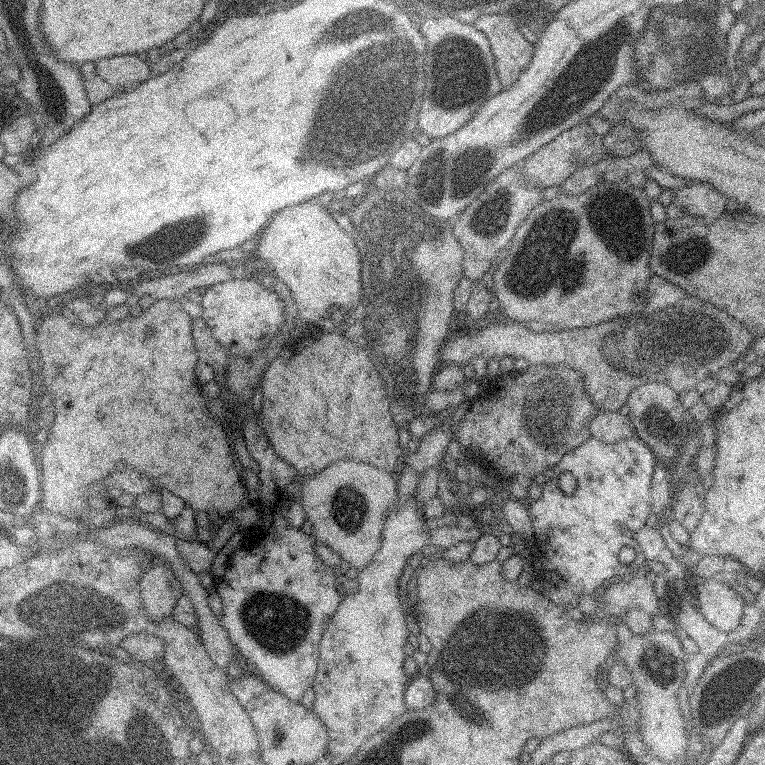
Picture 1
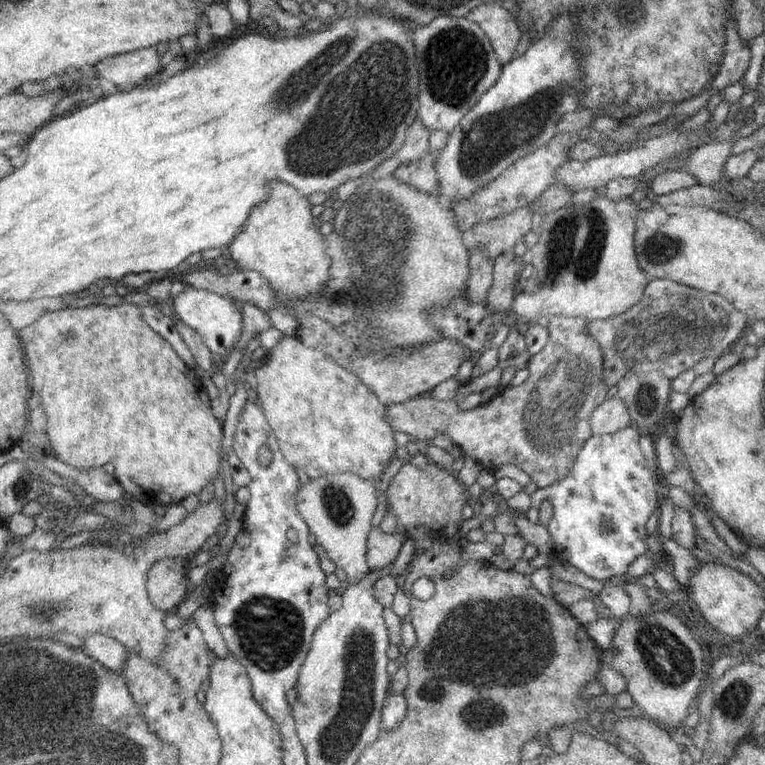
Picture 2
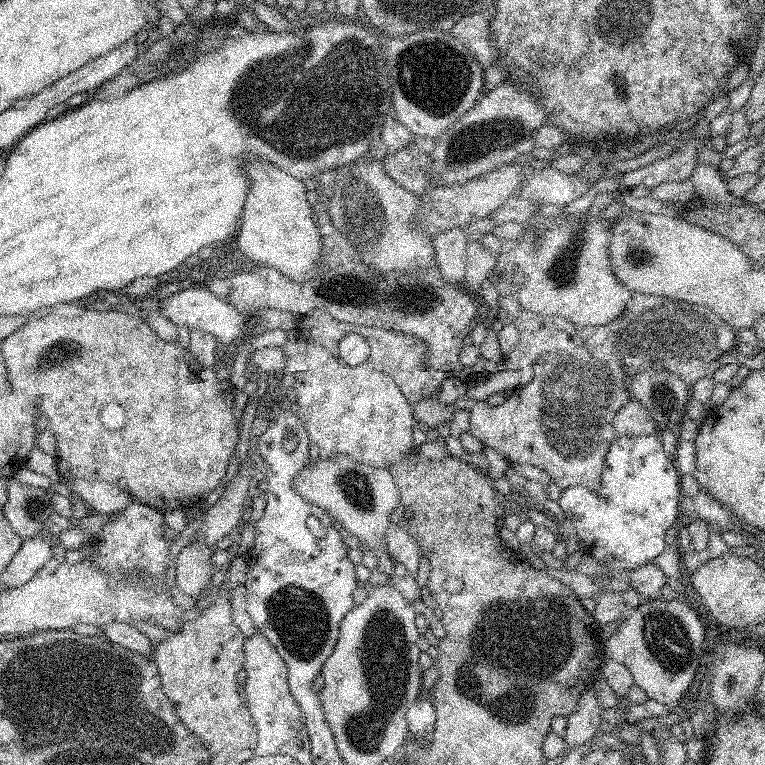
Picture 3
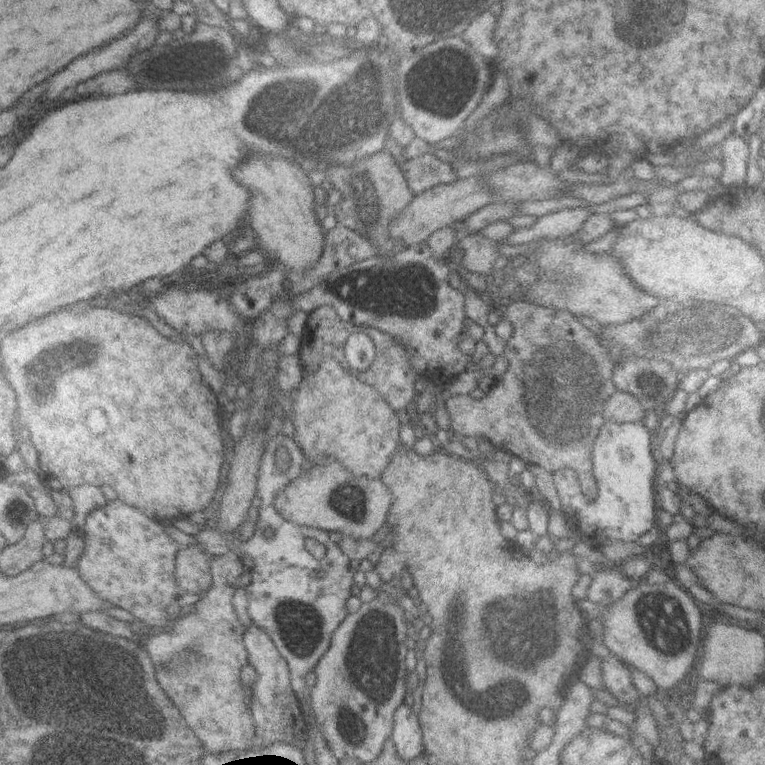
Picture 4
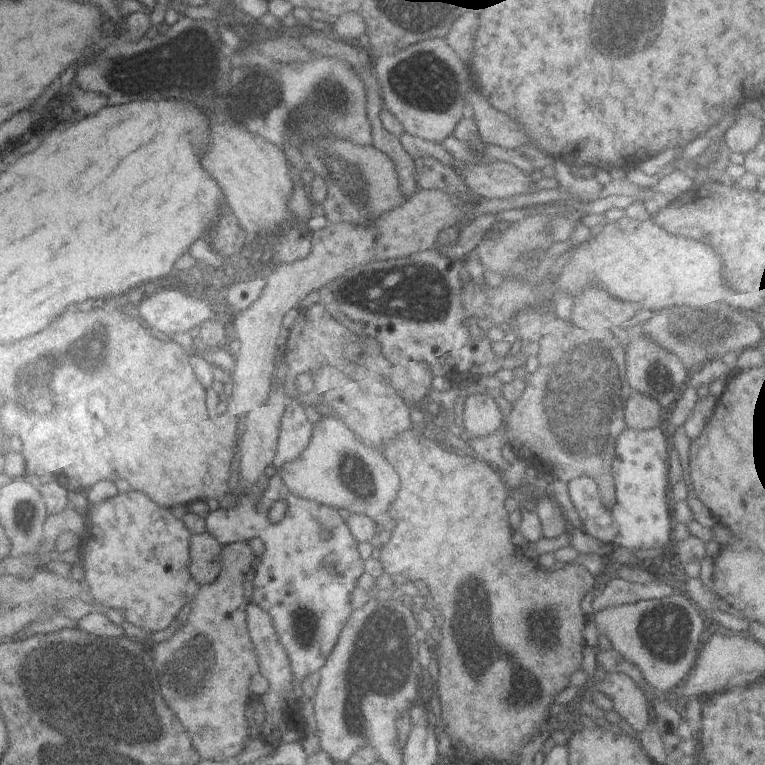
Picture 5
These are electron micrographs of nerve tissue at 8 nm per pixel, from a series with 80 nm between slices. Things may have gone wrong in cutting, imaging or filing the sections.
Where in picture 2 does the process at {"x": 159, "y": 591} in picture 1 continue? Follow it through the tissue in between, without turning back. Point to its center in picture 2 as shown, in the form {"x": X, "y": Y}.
{"x": 167, "y": 582}

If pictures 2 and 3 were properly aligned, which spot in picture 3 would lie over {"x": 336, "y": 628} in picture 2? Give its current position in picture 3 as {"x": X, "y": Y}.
{"x": 363, "y": 619}

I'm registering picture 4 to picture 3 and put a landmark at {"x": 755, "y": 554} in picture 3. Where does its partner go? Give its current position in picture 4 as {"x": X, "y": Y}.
{"x": 739, "y": 538}

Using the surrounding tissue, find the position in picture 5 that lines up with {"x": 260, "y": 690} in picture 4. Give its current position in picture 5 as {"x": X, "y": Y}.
{"x": 261, "y": 695}

